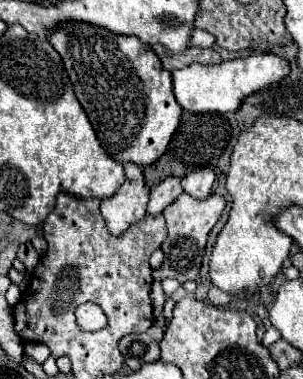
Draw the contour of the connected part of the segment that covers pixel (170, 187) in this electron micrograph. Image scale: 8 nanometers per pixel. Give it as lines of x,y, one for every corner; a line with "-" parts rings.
168,176
158,186
154,186
152,194
150,194
150,202
148,202
148,214
158,214
168,204
172,204
184,192
184,188
182,188
180,182
182,182
182,178

